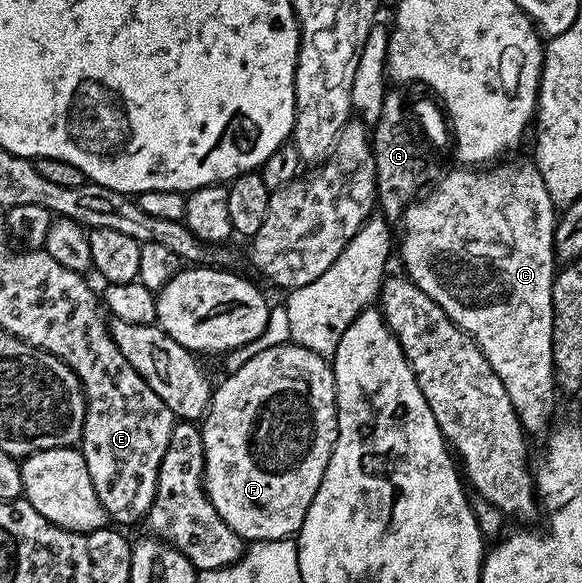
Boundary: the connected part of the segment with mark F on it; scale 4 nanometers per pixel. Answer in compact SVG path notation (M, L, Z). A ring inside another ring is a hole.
M284 343L273 345L270 349L261 349L254 357L249 357L221 386L212 390L209 407L200 422L201 446L205 456L205 494L211 499L215 511L246 542L278 541L284 537L292 538L301 532L303 519L307 519L307 507L311 507L311 499L315 499L315 491L319 491L319 483L323 483L323 475L327 471L327 463L331 459L331 451L337 438L337 388L333 378L333 366L328 360L315 351L307 351L301 345Z

